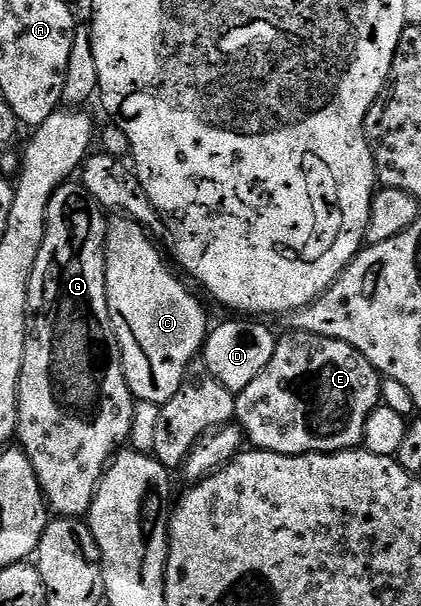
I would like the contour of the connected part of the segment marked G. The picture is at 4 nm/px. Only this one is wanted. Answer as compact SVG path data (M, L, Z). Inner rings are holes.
M69 180L59 186L50 200L46 236L42 240L42 248L38 252L38 260L34 260L34 272L28 285L28 339L26 352L22 356L22 374L18 380L18 428L16 438L19 449L26 452L30 464L34 464L34 472L38 476L38 484L44 493L44 500L53 515L62 518L83 519L96 495L100 479L104 477L109 462L114 455L129 441L131 436L131 420L134 418L136 399L132 397L126 384L124 365L120 359L120 345L112 330L112 321L106 300L106 276L104 275L104 236L106 233L106 214L100 203L94 201L90 192L79 181Z

